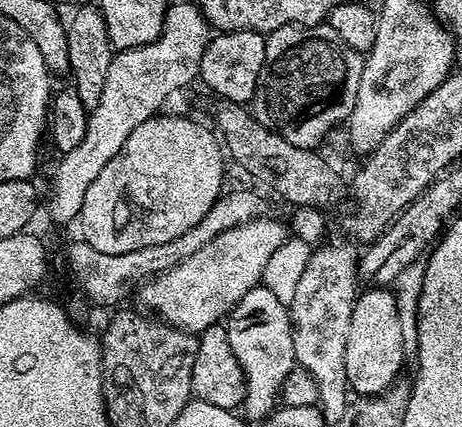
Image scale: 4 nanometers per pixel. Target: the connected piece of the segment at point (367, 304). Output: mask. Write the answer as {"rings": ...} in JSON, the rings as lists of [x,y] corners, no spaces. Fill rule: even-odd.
{"rings":[[[371,287],[366,291],[358,294],[353,307],[345,344],[345,372],[347,384],[354,392],[356,389],[356,394],[374,397],[400,380],[405,346],[394,292],[387,287]]]}

